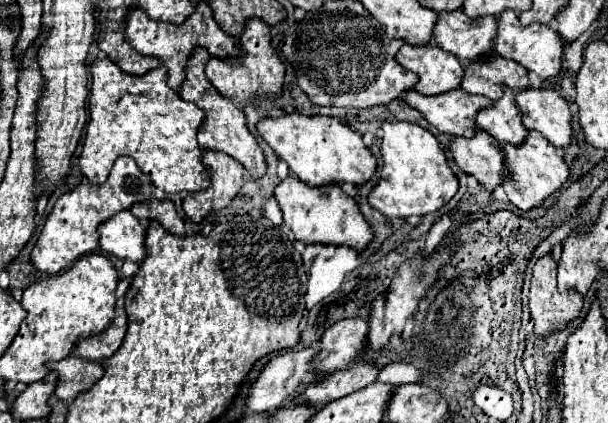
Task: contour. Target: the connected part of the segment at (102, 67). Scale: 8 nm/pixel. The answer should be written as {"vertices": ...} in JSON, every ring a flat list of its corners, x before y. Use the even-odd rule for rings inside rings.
{"vertices":[[99,59,91,65,89,125,79,167,91,183,101,185,107,181,113,163,127,155,165,193,203,191,209,187,209,173,201,161,203,149,197,143,197,129,203,119,205,115,195,103,183,101,167,85,165,65,135,77,123,73,111,59]]}

